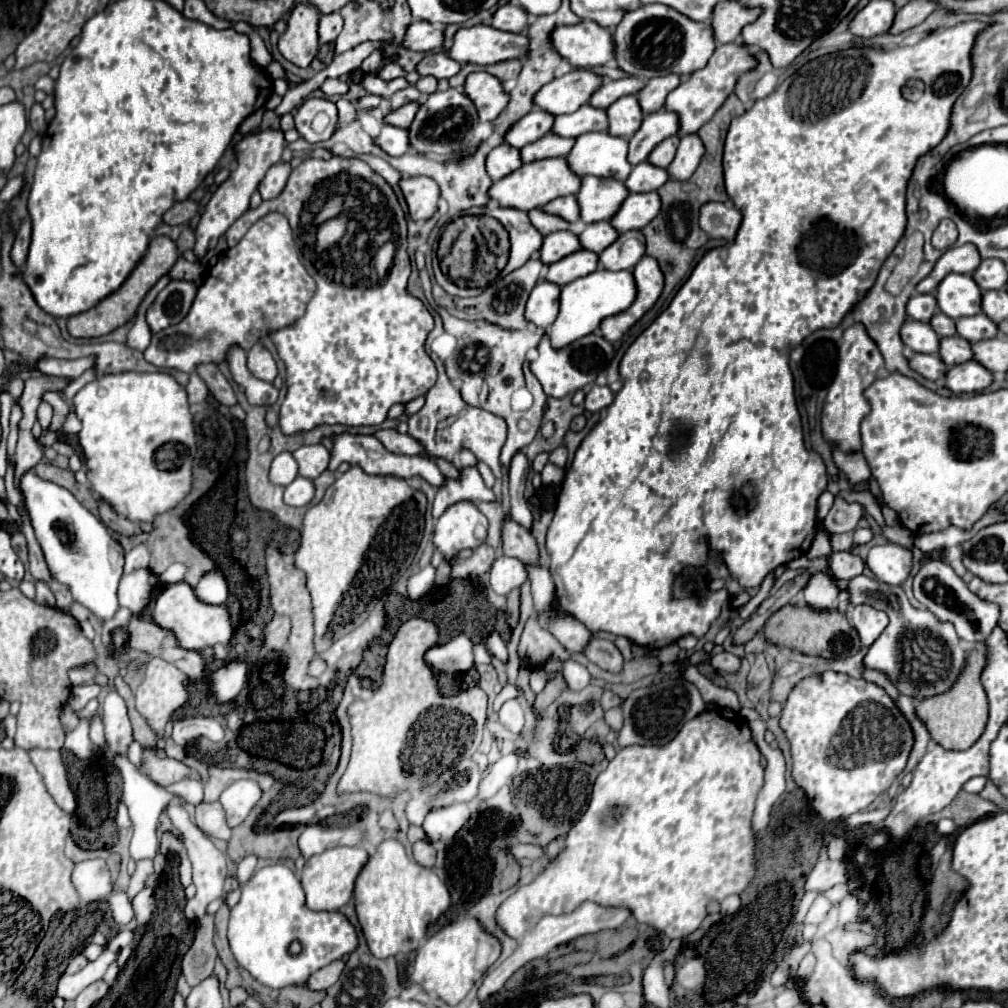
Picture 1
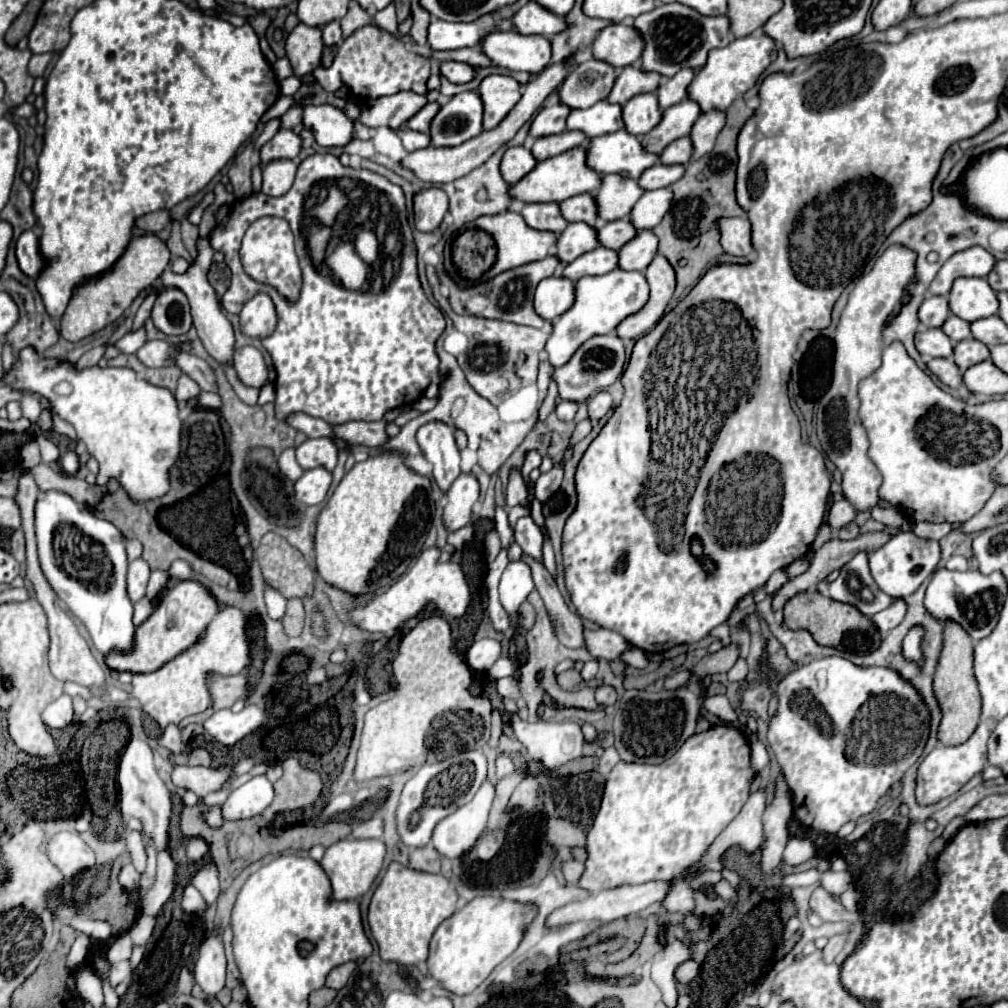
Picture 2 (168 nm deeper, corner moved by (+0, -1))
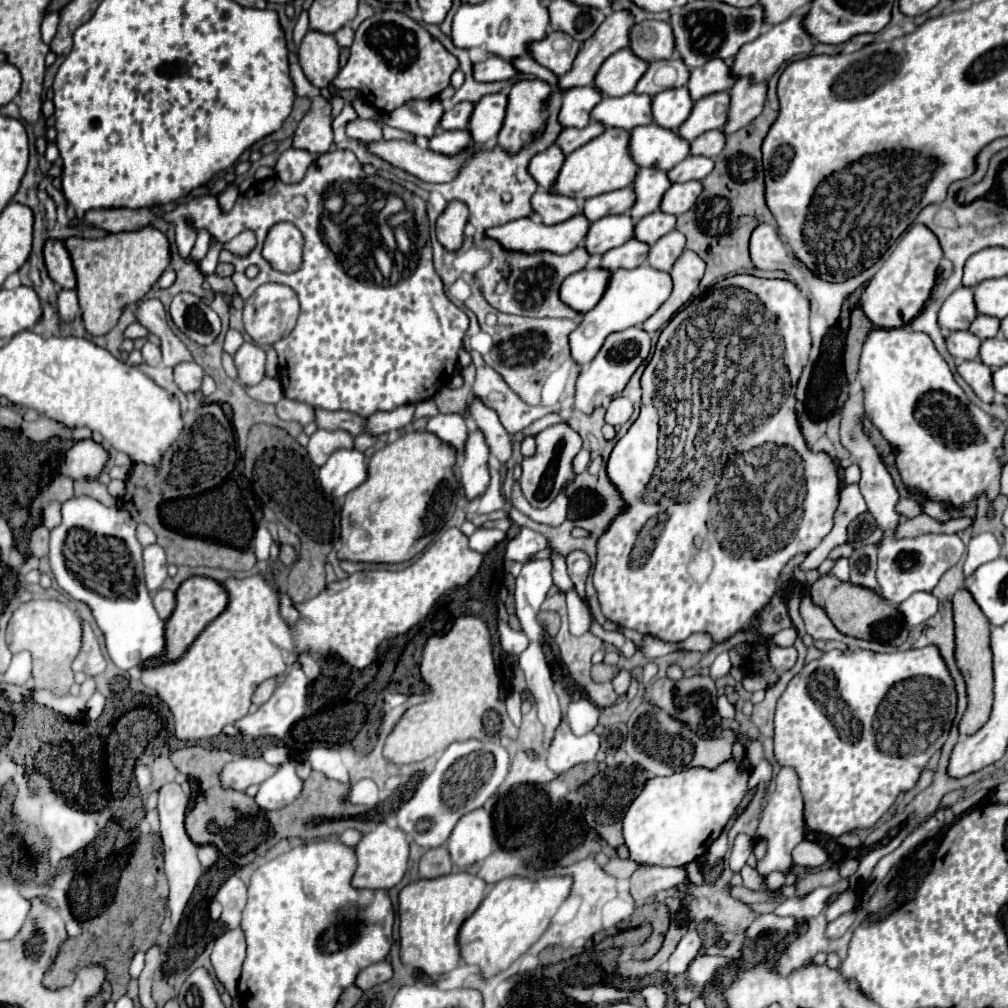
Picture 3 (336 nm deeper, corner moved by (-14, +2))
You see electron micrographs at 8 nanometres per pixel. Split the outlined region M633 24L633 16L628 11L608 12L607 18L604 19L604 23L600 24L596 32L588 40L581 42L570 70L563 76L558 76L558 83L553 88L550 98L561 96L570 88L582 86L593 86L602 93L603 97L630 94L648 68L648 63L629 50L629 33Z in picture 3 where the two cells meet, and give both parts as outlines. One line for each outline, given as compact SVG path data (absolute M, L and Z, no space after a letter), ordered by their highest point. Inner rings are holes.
M628 11L608 12L607 18L604 19L604 23L600 24L596 32L594 32L588 40L581 42L579 51L575 55L575 60L573 61L570 70L568 70L566 74L563 74L563 76L558 76L558 83L556 84L556 87L553 88L550 98L561 96L563 92L567 92L570 88L593 86L596 72L598 72L604 60L609 56L612 56L612 54L615 54L615 52L618 52L618 50L629 47L629 33L631 32L633 24L633 16L631 16Z
M629 47L622 48L601 64L593 80L593 87L601 92L603 97L630 94L647 68L648 63L633 54Z

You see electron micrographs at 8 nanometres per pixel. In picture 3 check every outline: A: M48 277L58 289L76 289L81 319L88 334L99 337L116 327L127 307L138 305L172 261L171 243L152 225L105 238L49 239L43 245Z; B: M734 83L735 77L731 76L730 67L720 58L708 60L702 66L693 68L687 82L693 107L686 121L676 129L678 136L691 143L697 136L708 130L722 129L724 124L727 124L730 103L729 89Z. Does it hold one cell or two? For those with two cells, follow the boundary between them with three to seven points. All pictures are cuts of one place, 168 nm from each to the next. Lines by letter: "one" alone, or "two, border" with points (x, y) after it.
A: two, border (64, 241), (63, 245), (69, 253), (71, 260), (76, 288)
B: two, border (728, 91), (722, 90), (708, 93), (693, 102)

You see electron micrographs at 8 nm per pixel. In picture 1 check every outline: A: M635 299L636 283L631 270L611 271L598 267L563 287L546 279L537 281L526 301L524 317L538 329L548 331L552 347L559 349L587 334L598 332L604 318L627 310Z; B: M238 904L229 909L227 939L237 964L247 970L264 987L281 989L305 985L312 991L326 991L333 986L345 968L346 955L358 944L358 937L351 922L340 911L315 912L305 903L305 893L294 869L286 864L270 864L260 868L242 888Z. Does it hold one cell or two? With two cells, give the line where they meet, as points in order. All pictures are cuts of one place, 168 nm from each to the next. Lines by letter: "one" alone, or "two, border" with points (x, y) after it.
A: two, border (561, 287), (558, 294), (558, 313), (548, 327), (548, 330)
B: two, border (343, 958), (334, 959), (316, 969), (305, 980), (305, 984)

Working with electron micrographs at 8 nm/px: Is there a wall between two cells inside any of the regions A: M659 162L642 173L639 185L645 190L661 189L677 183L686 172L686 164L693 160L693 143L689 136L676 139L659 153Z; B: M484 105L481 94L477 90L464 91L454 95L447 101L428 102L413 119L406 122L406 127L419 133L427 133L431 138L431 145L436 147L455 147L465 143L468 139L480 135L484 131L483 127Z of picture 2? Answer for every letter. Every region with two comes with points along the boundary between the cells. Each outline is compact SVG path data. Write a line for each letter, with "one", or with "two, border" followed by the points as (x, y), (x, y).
A: two, border (659, 162), (661, 161), (664, 164), (685, 164)
B: two, border (442, 102), (440, 109), (433, 116), (429, 125), (429, 133)

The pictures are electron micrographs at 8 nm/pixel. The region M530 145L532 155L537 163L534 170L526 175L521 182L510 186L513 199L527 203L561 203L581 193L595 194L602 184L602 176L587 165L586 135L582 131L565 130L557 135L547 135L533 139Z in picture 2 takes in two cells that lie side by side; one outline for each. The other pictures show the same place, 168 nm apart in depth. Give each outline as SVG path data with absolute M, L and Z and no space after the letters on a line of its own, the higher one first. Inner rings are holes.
M565 130L557 135L537 137L533 139L532 143L534 143L534 145L530 145L532 155L536 161L540 162L588 143L588 140L582 131Z
M587 143L564 151L556 157L550 157L537 163L534 170L526 175L521 182L510 186L510 195L513 199L527 203L561 203L574 195L581 193L595 194L602 184L602 176L587 165Z

